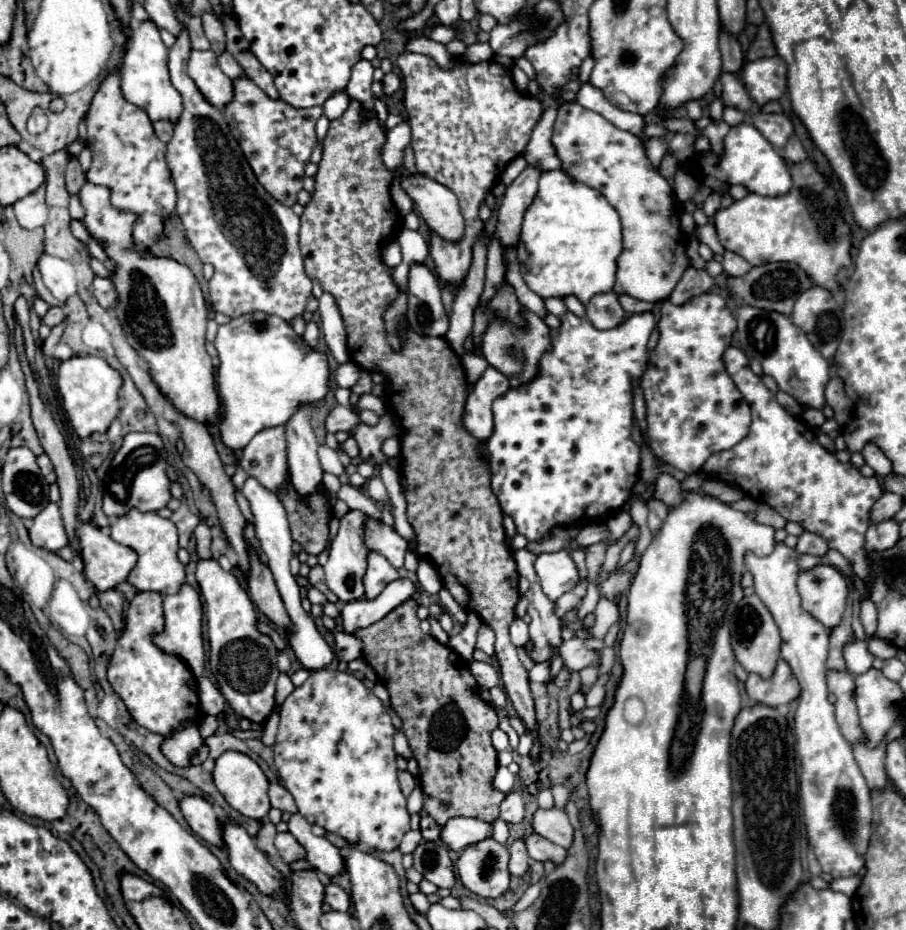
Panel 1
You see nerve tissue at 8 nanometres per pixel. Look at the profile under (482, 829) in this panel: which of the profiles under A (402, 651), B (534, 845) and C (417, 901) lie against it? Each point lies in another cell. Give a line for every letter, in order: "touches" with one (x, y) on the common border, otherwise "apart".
A: touches (466, 817)
B: apart
C: apart

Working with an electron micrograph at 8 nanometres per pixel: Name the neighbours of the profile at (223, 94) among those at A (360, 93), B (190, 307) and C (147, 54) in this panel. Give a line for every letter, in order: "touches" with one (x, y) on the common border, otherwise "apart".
A: apart
B: apart
C: apart

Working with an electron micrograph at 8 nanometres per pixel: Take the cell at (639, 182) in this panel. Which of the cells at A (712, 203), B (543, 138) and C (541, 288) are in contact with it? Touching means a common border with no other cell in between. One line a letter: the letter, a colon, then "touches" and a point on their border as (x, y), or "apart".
A: apart
B: touches (552, 142)
C: touches (611, 206)

